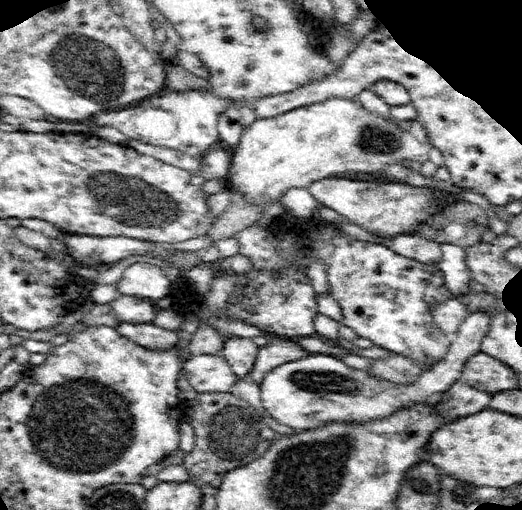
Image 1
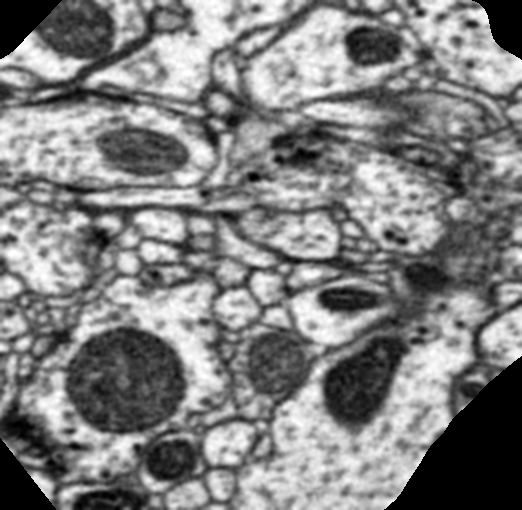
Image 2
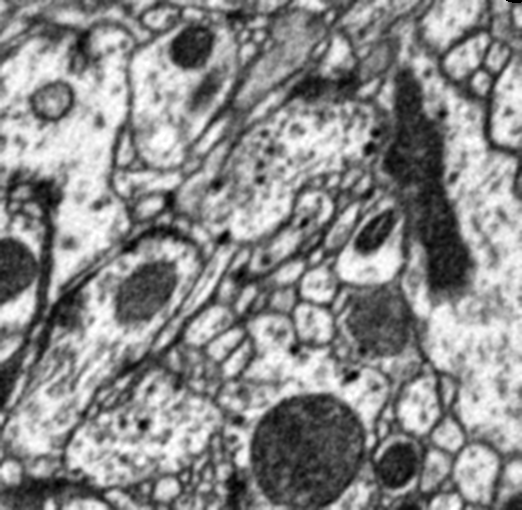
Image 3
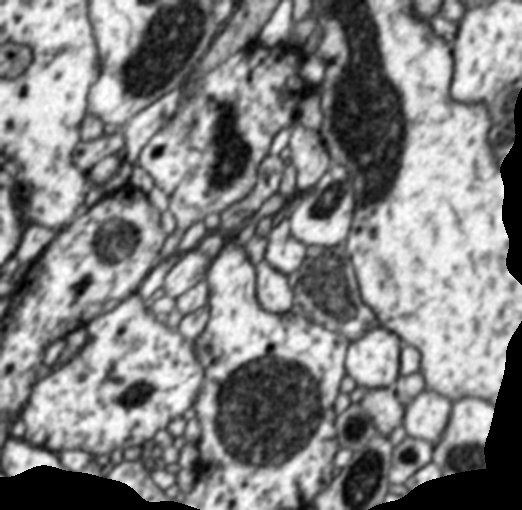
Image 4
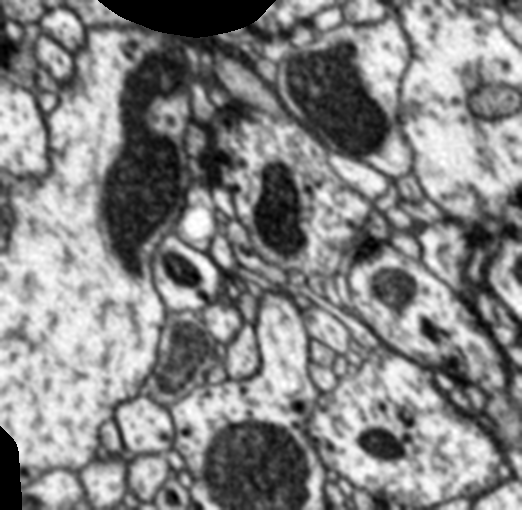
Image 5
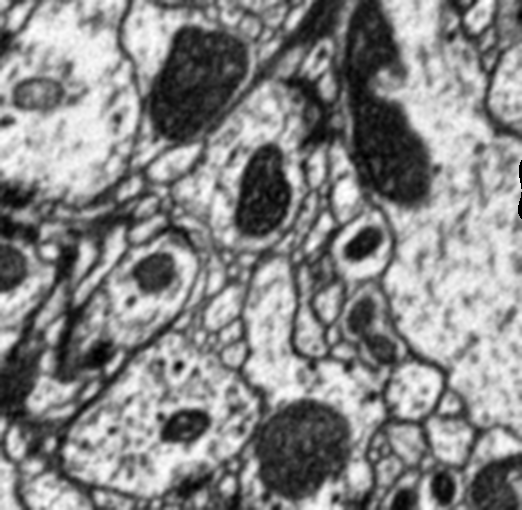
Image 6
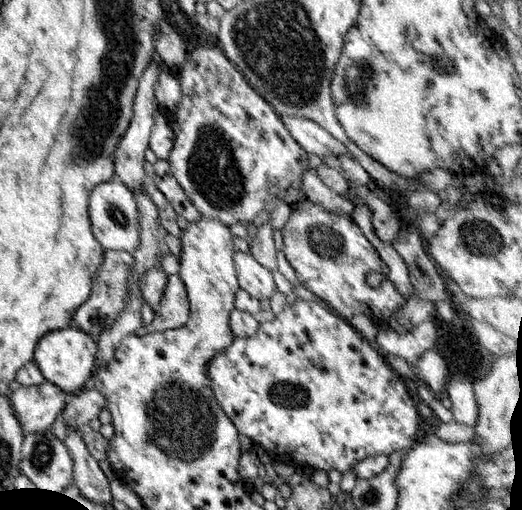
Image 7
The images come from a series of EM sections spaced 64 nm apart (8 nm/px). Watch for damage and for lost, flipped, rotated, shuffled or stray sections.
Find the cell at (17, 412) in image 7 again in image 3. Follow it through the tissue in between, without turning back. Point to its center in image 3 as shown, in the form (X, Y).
(476, 471)

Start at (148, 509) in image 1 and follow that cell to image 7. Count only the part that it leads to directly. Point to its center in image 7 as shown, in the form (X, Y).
(66, 357)

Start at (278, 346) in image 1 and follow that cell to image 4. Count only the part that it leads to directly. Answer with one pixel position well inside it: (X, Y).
(309, 153)

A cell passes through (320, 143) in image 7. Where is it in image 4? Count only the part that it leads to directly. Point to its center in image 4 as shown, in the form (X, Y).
(145, 127)

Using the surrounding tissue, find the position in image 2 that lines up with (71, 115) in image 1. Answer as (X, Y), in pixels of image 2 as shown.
(64, 77)

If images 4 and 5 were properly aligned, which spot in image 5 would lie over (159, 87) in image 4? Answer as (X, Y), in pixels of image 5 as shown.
(340, 142)

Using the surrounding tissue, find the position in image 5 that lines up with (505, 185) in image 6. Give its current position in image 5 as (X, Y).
(38, 223)

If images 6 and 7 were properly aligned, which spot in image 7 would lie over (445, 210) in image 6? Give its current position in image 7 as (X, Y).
(33, 183)

